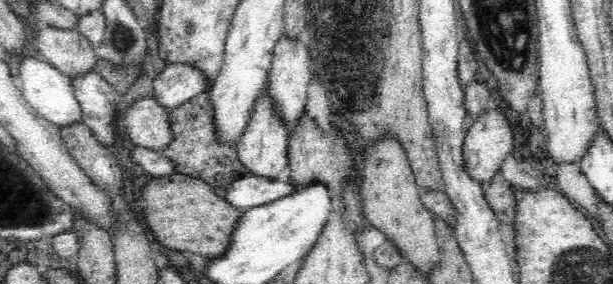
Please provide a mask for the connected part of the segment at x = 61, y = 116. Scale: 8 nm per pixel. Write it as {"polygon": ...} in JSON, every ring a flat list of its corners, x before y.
{"polygon":[[25,56,19,62,18,74,22,81,23,99,35,110,35,113,48,120,59,130,65,126,81,124,83,112,74,94,73,81,62,72,55,70,50,64,38,58]]}

